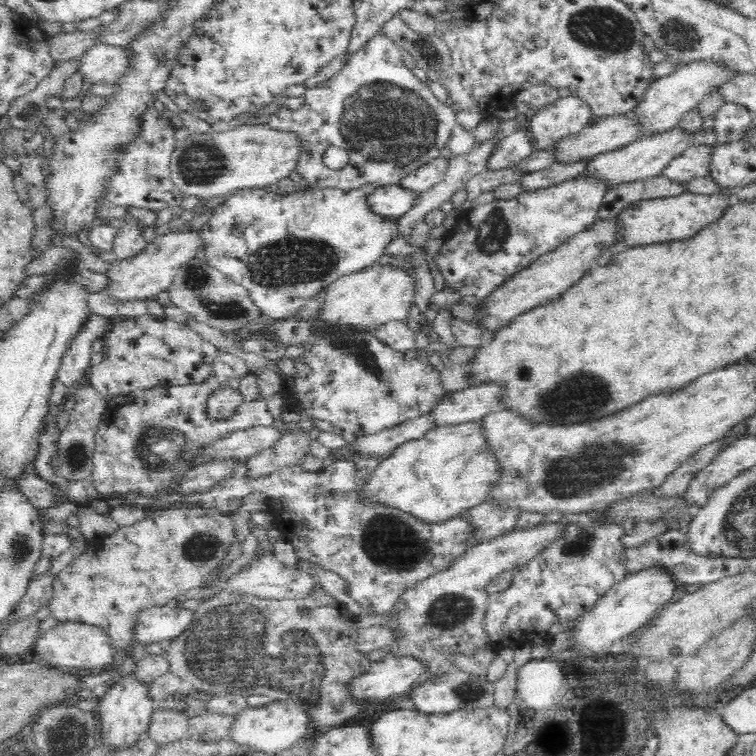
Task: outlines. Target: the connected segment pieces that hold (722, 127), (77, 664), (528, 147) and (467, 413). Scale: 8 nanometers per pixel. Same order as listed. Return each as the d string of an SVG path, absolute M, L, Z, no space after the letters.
M724 103L714 117L713 131L717 144L736 142L744 139L746 130L754 115L744 106Z
M78 622L57 623L54 627L41 634L32 650L31 656L50 662L52 666L63 668L78 668L82 674L102 672L108 665L115 662L113 640L99 626Z
M522 128L514 130L510 136L503 138L490 155L488 169L496 170L518 164L536 149L534 140Z
M483 383L452 393L446 392L432 408L430 417L435 427L481 422L488 413L498 409L502 389L494 383Z

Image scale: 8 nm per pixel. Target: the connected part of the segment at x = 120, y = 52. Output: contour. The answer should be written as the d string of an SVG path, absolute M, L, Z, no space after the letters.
M96 44L81 56L79 70L84 85L116 85L128 68L128 55L124 47Z

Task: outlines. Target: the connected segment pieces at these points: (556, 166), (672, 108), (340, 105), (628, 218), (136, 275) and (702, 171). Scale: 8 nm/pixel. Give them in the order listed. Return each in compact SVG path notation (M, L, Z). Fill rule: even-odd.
M578 161L575 163L552 163L548 168L542 168L532 173L526 173L518 183L522 187L522 192L534 192L543 188L562 184L570 179L575 179L584 172L587 161Z
M694 60L688 64L680 64L668 76L655 80L646 90L642 101L634 106L630 115L636 125L640 126L641 138L660 134L679 126L680 119L694 110L714 88L719 88L725 82L733 79L739 72L731 66L720 64L717 60Z
M382 33L374 35L360 50L349 55L340 70L316 88L308 89L304 104L297 110L285 106L270 116L268 127L284 132L294 132L300 143L300 156L294 170L309 182L310 188L359 189L364 184L376 187L399 184L408 173L428 164L440 156L440 150L449 142L456 126L456 112L450 105L440 102L431 88L420 81L402 60L404 50ZM338 146L348 153L348 164L344 168L328 168L322 157L325 150Z
M712 192L708 194L682 193L669 197L646 199L633 202L619 212L617 218L624 229L623 247L638 244L658 244L690 238L708 224L718 220L735 201L735 194L730 192Z
M189 228L183 231L174 231L157 236L147 244L139 255L129 259L115 260L106 272L109 280L105 292L118 302L148 301L154 299L160 292L169 291L174 277L182 264L192 260L198 250L202 250L202 239L196 229Z
M692 144L680 156L674 157L663 175L676 182L688 182L709 174L712 153L716 144Z

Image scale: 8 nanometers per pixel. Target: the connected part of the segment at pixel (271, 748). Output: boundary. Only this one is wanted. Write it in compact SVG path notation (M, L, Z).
M270 700L263 707L246 707L234 717L228 732L230 741L267 755L290 748L302 737L310 734L308 713L304 712L302 705L294 704L292 701Z

